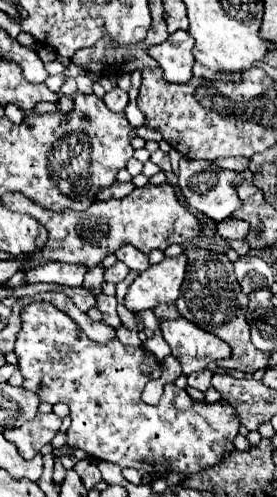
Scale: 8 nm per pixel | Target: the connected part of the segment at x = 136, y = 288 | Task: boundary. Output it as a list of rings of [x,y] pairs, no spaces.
[[[181,254],[177,258],[165,258],[161,264],[149,266],[139,278],[129,286],[123,304],[131,312],[153,310],[159,304],[175,304],[185,278],[187,258]]]

